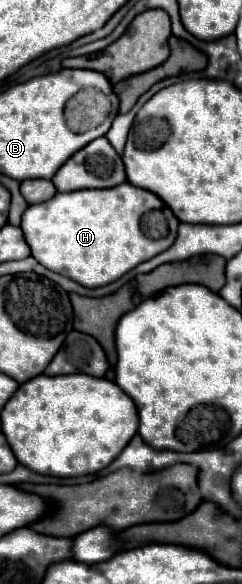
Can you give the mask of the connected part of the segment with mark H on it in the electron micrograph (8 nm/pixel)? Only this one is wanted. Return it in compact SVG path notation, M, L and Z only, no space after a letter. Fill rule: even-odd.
M122 183L114 189L84 189L74 193L56 193L50 201L30 205L22 215L22 231L26 237L26 243L30 245L32 257L38 259L46 269L62 273L74 281L78 281L84 287L102 287L108 283L114 283L124 273L134 269L138 263L144 263L152 259L154 255L166 251L174 239L176 239L176 227L178 219L168 211L168 207L150 191L138 189L130 183ZM154 209L160 209L166 215L168 221L168 233L160 239L150 239L142 231L142 217Z

